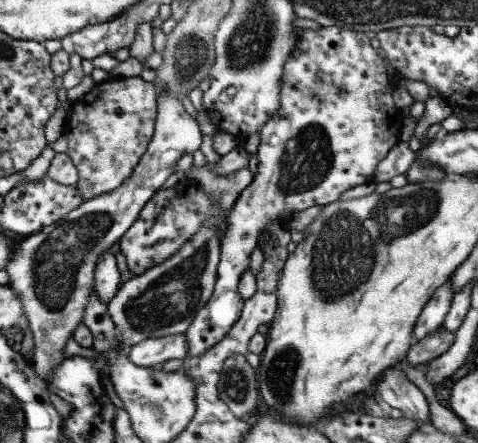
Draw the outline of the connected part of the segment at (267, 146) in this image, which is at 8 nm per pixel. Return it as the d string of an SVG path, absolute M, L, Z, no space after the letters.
M340 27L297 28L295 45L283 64L278 111L258 131L259 144L255 153L258 168L252 182L239 192L228 210L226 236L219 240L219 261L215 285L206 304L196 311L184 334L187 356L198 356L216 344L238 320L243 298L237 293L240 275L249 268L249 256L257 244L258 235L274 220L286 219L310 206L326 205L348 188L372 182L378 162L399 141L404 118L392 101L393 89L382 59L362 31Z

